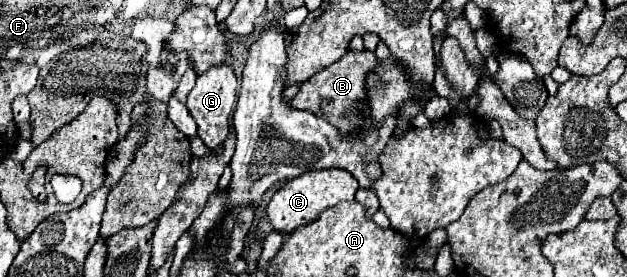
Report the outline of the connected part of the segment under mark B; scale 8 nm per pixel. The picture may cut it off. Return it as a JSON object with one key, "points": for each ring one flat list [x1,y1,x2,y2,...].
{"points":[[347,50,345,56,341,56,337,62,319,70,307,82,303,82,301,90,291,100,293,108,309,110,315,116,333,124,341,132,341,136,349,136,349,134,357,132,357,128,361,128,361,116,365,116,365,112,369,112,369,104,365,100,365,76,369,72,373,72,373,68,377,68,375,52]]}

